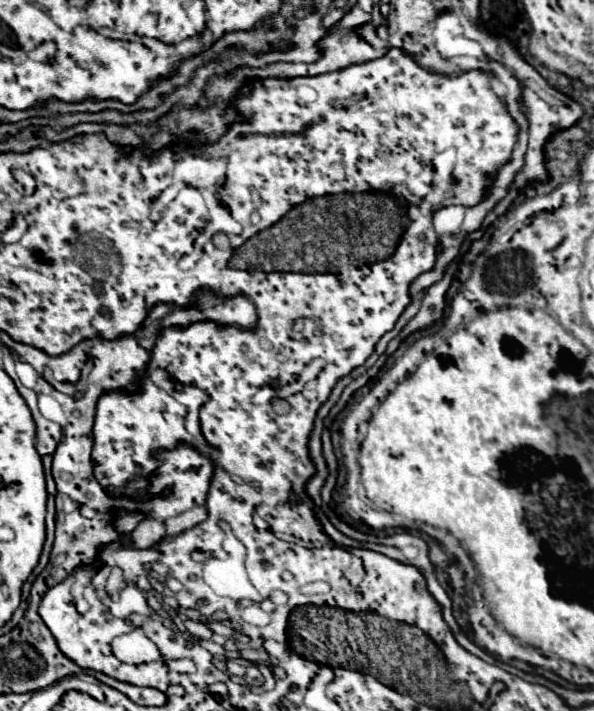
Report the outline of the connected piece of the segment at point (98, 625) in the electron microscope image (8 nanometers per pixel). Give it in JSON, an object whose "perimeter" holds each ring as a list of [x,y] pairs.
{"perimeter":[[[71,579],[63,581],[55,587],[51,587],[45,595],[43,601],[39,605],[38,613],[43,619],[43,623],[47,625],[47,629],[53,633],[61,653],[71,659],[75,665],[83,667],[83,669],[93,669],[93,671],[101,671],[117,681],[123,683],[133,683],[139,687],[153,687],[162,692],[166,692],[170,685],[183,685],[184,674],[179,674],[174,671],[167,670],[167,666],[163,662],[143,663],[140,665],[127,665],[121,663],[113,653],[111,653],[111,641],[114,638],[113,623],[107,619],[109,609],[102,605],[100,612],[95,612],[91,609],[83,615],[79,615],[75,611],[75,599],[71,595]]]}

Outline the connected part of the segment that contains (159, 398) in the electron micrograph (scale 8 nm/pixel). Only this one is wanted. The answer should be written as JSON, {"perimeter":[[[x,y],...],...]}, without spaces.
{"perimeter":[[[148,376],[143,381],[143,391],[139,395],[127,395],[127,393],[101,395],[95,415],[97,421],[93,425],[94,444],[91,459],[94,464],[94,474],[103,486],[108,486],[109,494],[116,495],[118,490],[115,487],[122,488],[126,483],[125,487],[140,495],[141,499],[148,498],[145,494],[149,487],[147,474],[159,467],[159,461],[153,459],[153,451],[173,449],[179,441],[195,443],[193,435],[187,433],[183,425],[185,415],[187,409],[179,405],[171,393],[157,387]]]}

